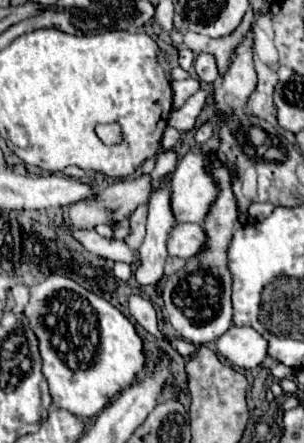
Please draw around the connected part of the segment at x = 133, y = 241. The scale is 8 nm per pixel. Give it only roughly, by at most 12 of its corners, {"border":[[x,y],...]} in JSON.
{"border":[[139,205],[129,217],[125,243],[138,249],[145,236],[147,205]]}

